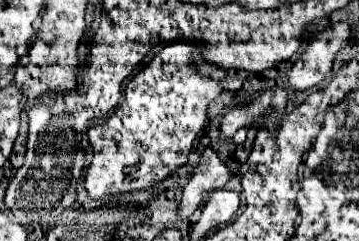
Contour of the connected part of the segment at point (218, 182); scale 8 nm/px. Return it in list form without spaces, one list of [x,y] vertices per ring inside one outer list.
[[[207,147],[199,159],[199,165],[195,167],[191,179],[183,187],[183,199],[179,205],[179,215],[189,217],[195,213],[199,205],[207,199],[207,195],[215,189],[225,187],[225,183],[231,179],[229,167],[219,159],[217,151],[213,147]]]

